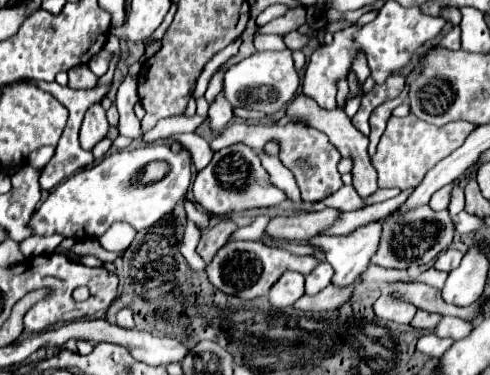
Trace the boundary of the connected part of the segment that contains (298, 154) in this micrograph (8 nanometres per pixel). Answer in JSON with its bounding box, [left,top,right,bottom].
[209,122,343,202]

